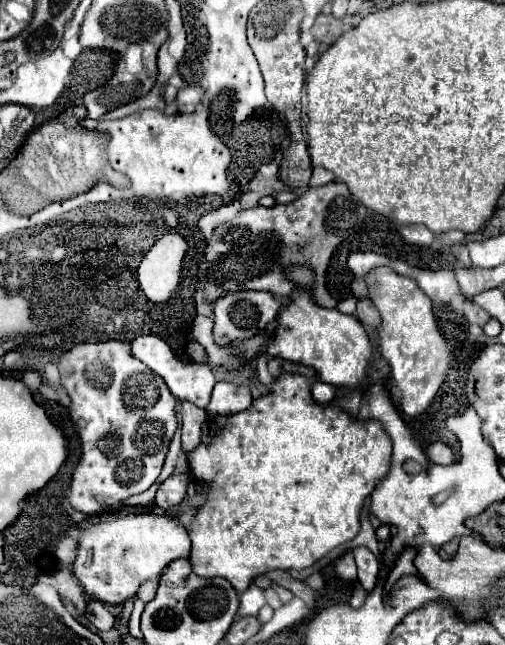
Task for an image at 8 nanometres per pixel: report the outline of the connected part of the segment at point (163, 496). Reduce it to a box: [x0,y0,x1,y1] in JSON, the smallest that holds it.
[156,473,192,509]

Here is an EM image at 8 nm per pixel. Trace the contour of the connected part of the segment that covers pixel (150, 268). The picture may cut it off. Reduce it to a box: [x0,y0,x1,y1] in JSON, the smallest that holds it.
[138,233,188,303]

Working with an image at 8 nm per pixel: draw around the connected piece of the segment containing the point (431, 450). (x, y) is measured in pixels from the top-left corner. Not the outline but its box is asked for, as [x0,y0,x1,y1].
[426,443,454,465]

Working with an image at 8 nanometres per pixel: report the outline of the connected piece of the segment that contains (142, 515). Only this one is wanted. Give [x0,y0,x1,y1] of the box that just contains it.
[72,509,190,605]

